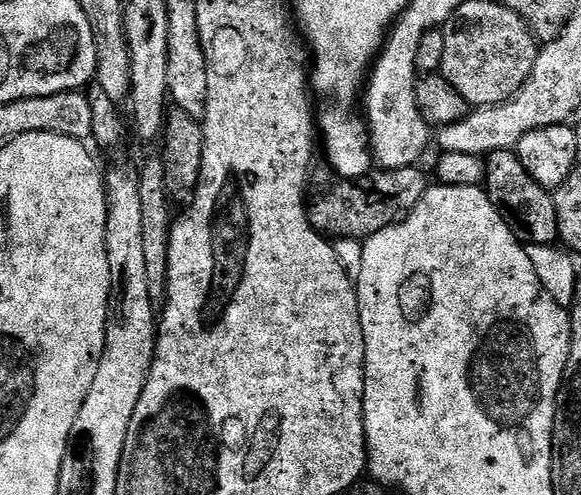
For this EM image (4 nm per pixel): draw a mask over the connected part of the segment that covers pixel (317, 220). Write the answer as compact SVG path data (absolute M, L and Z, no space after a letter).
M412 165L392 171L375 169L372 175L364 173L358 177L344 178L339 181L343 183L337 184L328 195L323 195L315 204L310 204L309 218L312 227L316 231L326 233L331 237L358 239L360 241L366 241L369 237L381 233L381 229L389 229L393 224L406 219L411 214L411 210L423 199L423 195L429 186L429 180L427 180L427 175L421 168L422 166Z

